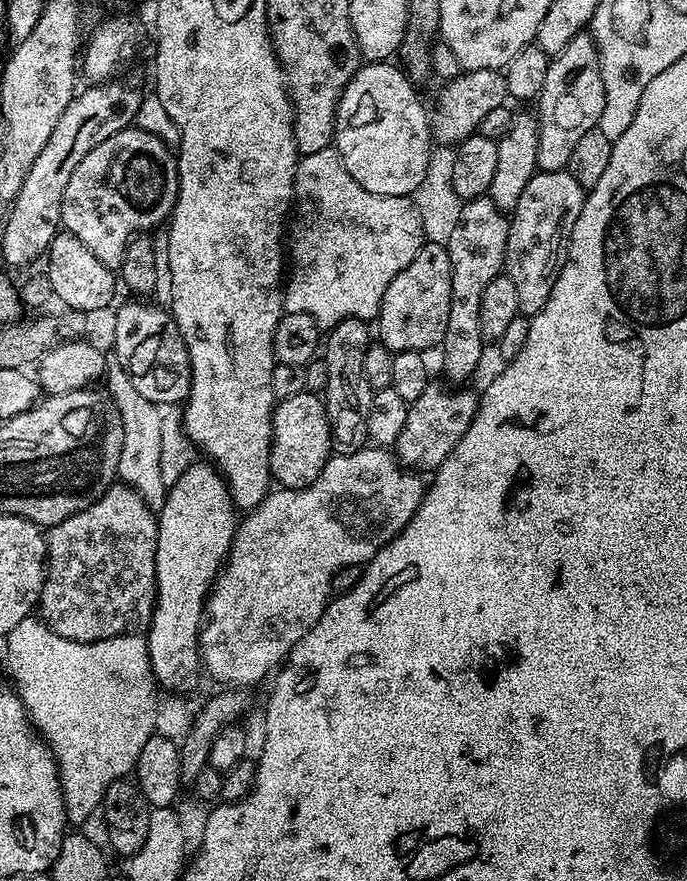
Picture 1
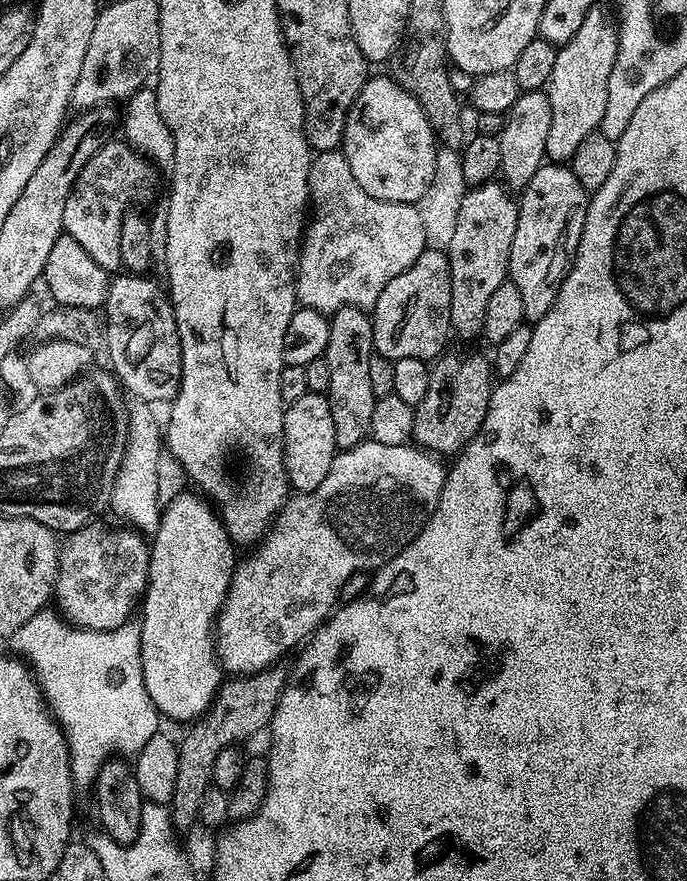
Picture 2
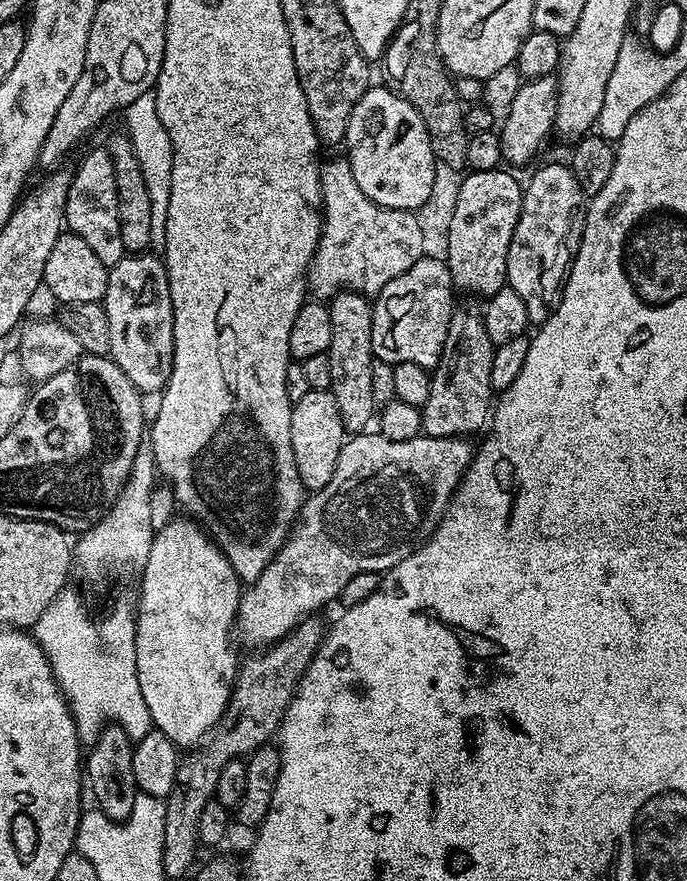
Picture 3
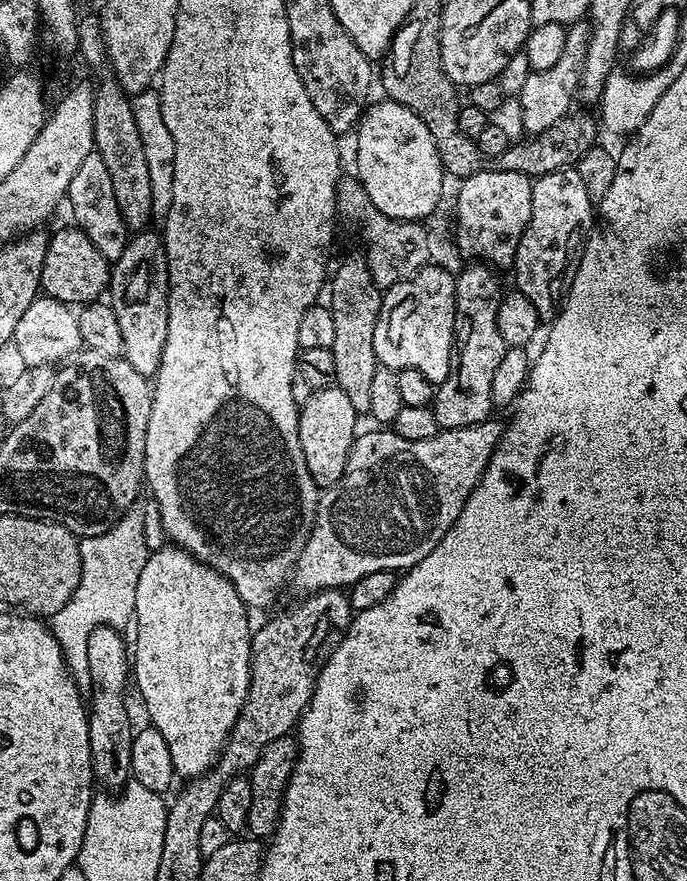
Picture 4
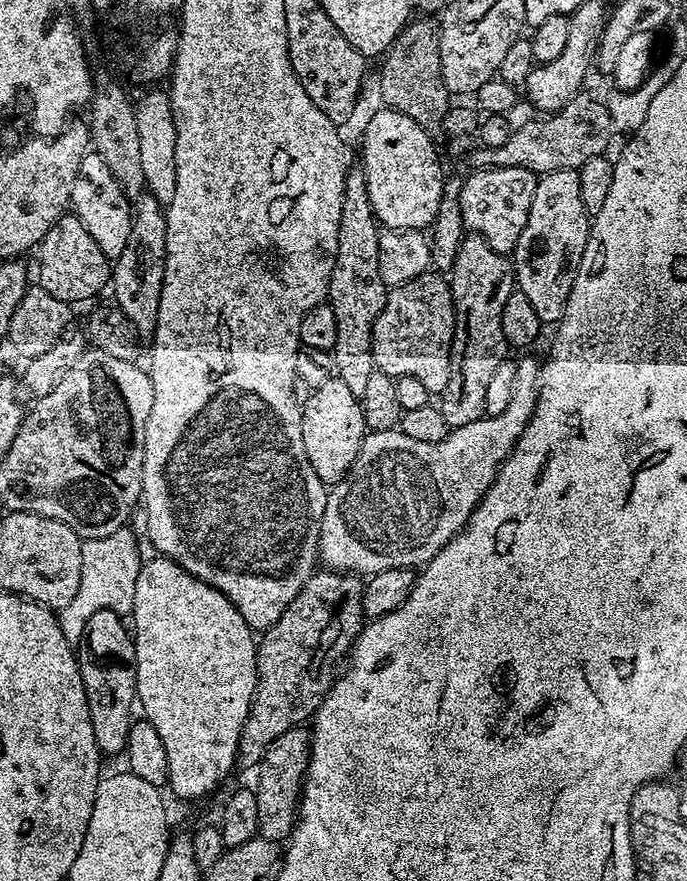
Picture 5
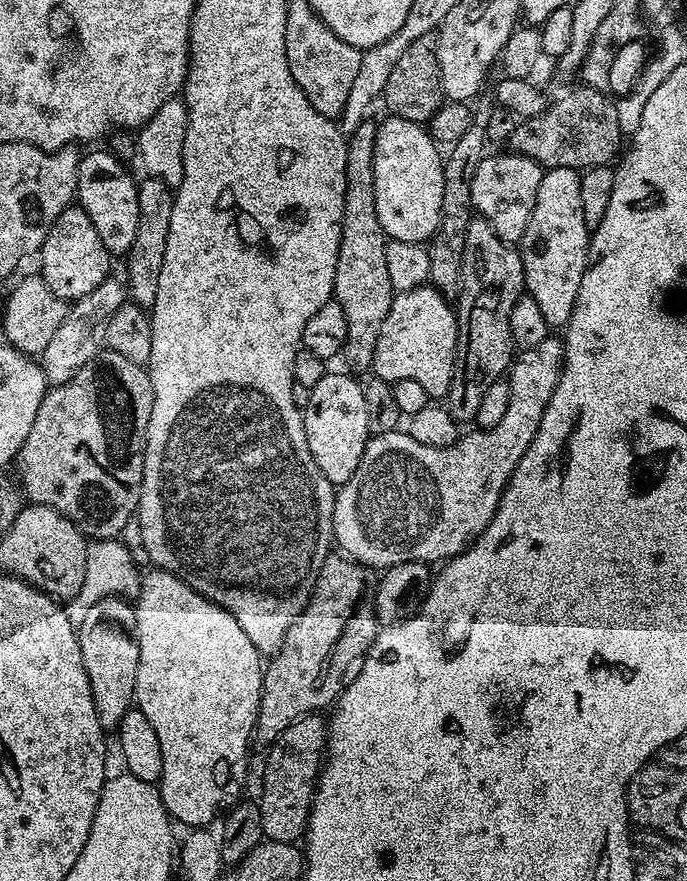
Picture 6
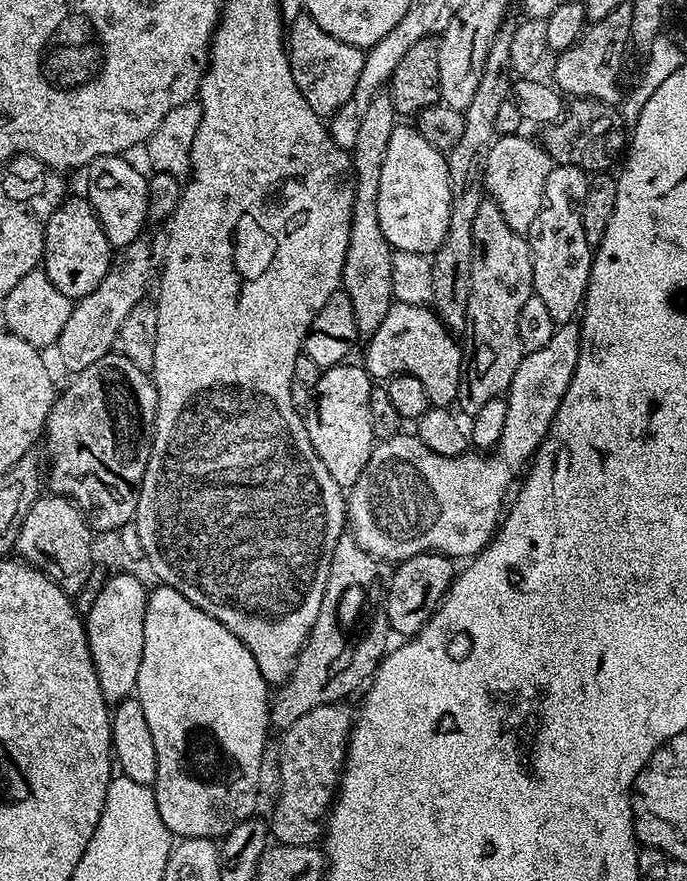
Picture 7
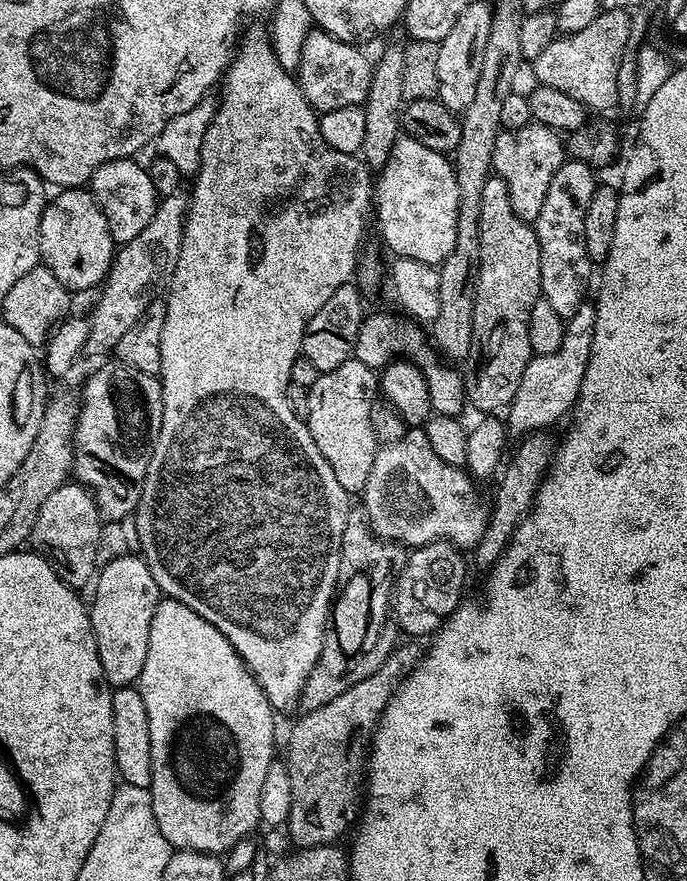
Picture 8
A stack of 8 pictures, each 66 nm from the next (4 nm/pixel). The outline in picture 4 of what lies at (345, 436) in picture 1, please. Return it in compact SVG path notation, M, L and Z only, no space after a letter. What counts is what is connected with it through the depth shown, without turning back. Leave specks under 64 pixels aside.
M363 255L348 256L337 268L335 265L330 292L331 288L332 297L327 297L326 303L334 314L334 346L331 349L334 354L335 387L350 398L356 413L367 414L370 410L370 382L378 366L374 354L374 326L378 322L382 292L377 288Z

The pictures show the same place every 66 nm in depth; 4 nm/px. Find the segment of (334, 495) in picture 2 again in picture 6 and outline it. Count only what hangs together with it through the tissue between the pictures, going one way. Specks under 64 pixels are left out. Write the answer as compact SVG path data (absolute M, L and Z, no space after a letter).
M550 334L542 338L538 346L517 351L508 380L512 391L510 406L506 406L506 414L498 421L498 426L476 432L465 431L459 440L445 448L422 446L422 442L414 442L404 430L372 436L362 454L362 462L358 462L358 470L350 474L350 482L339 485L332 515L335 547L349 560L368 570L383 570L411 560L443 562L463 552L494 518L508 479L514 474L518 462L522 462L522 454L526 454L534 434L538 434L542 414L554 394L563 367L564 342L559 335Z

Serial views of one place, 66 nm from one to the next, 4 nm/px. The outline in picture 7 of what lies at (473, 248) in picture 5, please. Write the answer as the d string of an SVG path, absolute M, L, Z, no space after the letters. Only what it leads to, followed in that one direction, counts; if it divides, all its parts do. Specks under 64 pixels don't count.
M484 199L480 204L480 216L474 218L474 258L470 266L470 302L466 302L466 326L462 333L464 364L460 367L462 378L458 382L456 399L459 411L465 417L470 418L478 414L478 410L482 410L486 402L503 397L514 382L514 374L518 374L518 366L525 354L522 338L518 338L518 314L521 313L526 298L534 295L533 278L532 255L527 239L521 233L510 230L510 226L506 226L506 218L502 218L502 210L498 210L498 206L492 199Z

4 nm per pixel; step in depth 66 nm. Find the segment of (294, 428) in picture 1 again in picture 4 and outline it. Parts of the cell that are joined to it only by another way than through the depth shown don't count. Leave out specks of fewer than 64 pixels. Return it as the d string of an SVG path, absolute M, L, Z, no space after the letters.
M335 386L309 391L299 409L298 438L302 442L302 455L306 458L306 470L310 470L310 478L314 478L317 488L323 490L334 486L346 470L352 443L358 435L358 413L350 398L346 398L346 394Z

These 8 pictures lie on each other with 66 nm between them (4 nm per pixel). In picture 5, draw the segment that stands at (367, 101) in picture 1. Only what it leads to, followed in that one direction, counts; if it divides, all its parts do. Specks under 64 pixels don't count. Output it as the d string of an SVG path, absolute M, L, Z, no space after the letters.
M387 106L381 107L381 112L376 112L368 120L368 125L364 128L364 161L362 167L364 170L364 177L366 178L366 190L370 190L370 206L374 210L377 221L385 229L388 230L424 230L427 229L434 222L434 218L438 214L438 202L442 202L442 190L444 189L444 181L446 179L446 172L440 169L440 156L436 153L436 148L432 145L429 129L418 126L418 122L414 122L414 118L406 118L406 114L395 112L392 108Z

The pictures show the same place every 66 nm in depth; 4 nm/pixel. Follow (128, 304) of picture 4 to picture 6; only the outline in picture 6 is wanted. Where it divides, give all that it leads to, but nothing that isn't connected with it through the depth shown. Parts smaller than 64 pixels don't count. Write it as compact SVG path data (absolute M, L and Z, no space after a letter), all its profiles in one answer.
M145 175L137 183L138 234L130 246L126 263L132 267L132 280L128 284L128 300L141 308L151 309L158 294L158 274L162 270L162 258L166 254L166 238L170 234L170 213L174 210L175 191L158 178Z

